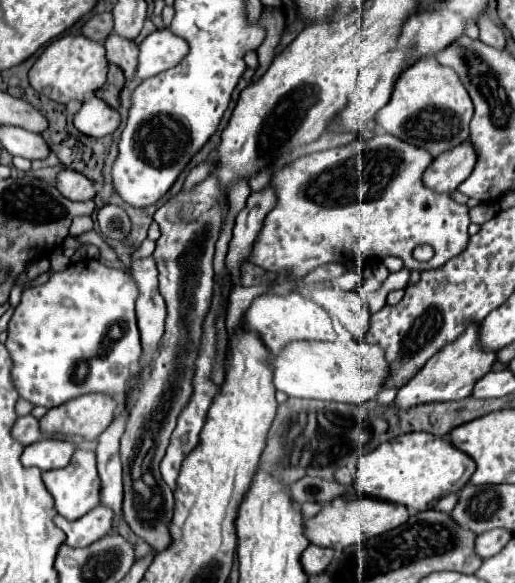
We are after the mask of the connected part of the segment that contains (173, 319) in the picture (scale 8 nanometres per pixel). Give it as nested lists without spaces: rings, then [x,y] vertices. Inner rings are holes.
[[[208,177],[192,191],[180,191],[154,213],[154,221],[162,231],[156,241],[154,257],[160,271],[160,293],[168,307],[166,331],[160,347],[162,353],[154,361],[150,379],[140,389],[140,397],[130,411],[126,431],[120,439],[120,459],[124,467],[124,519],[128,527],[154,551],[164,551],[170,547],[172,539],[170,521],[174,513],[174,495],[162,481],[158,463],[162,461],[170,433],[176,427],[176,417],[192,393],[190,381],[202,337],[202,323],[212,301],[214,245],[226,215],[218,203],[218,181]]]

